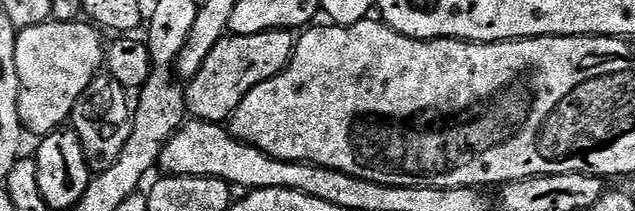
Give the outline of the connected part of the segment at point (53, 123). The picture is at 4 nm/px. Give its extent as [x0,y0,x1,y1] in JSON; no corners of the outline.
[16,19,106,135]

